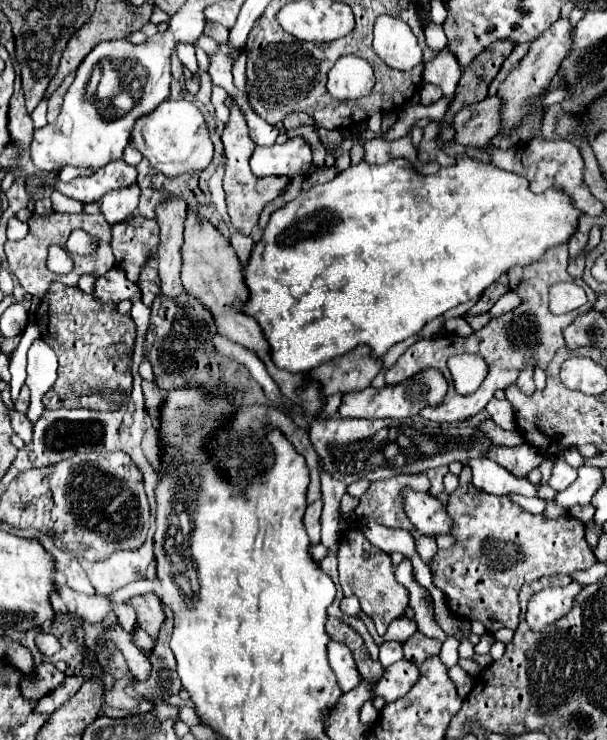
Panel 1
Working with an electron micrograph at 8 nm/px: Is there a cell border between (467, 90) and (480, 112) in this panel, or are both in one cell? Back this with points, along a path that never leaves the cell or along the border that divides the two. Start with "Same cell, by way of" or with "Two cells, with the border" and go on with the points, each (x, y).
Two cells, with the border (454, 126), (457, 111), (463, 110), (466, 106), (475, 104), (476, 102), (481, 102), (489, 96)

